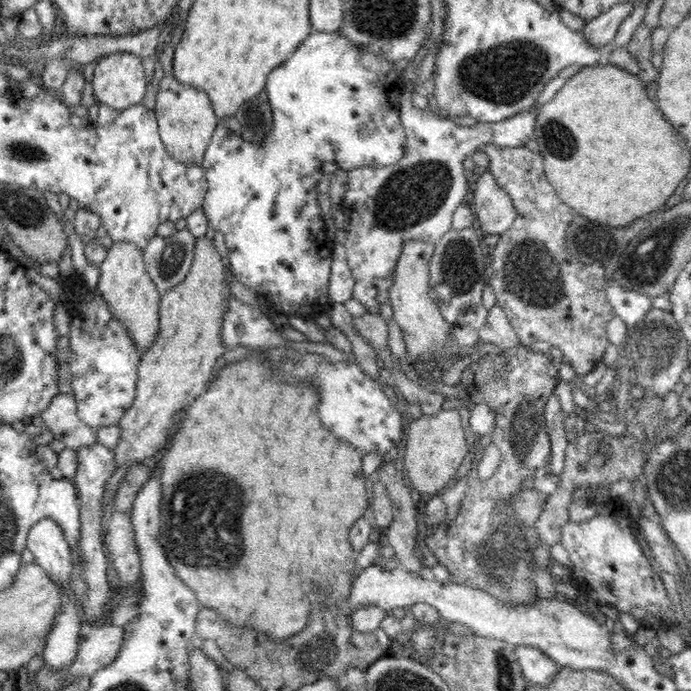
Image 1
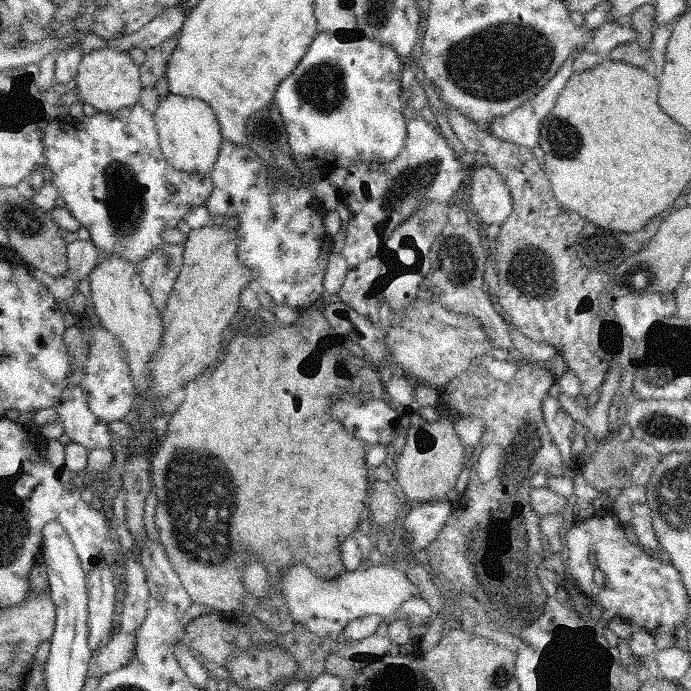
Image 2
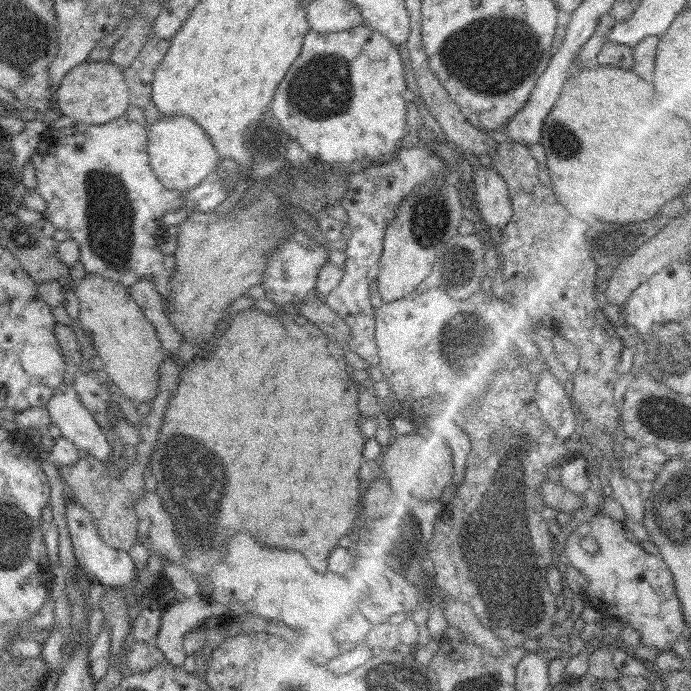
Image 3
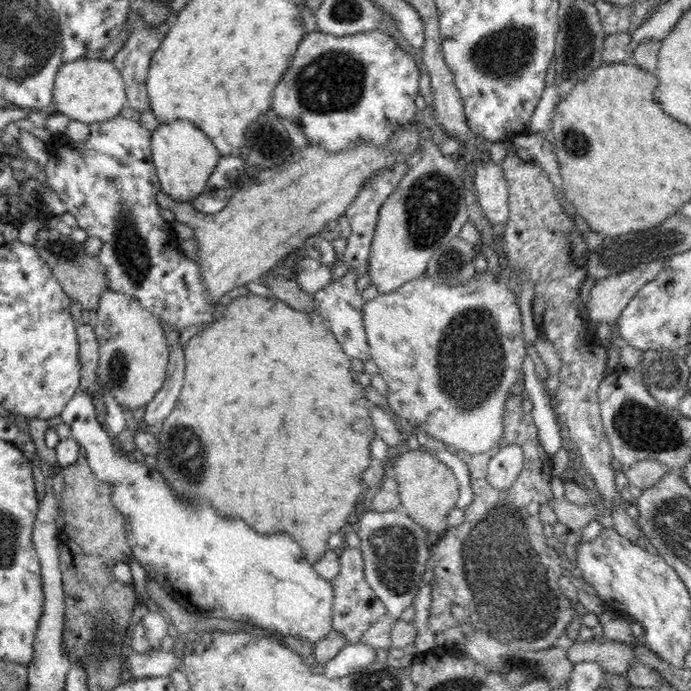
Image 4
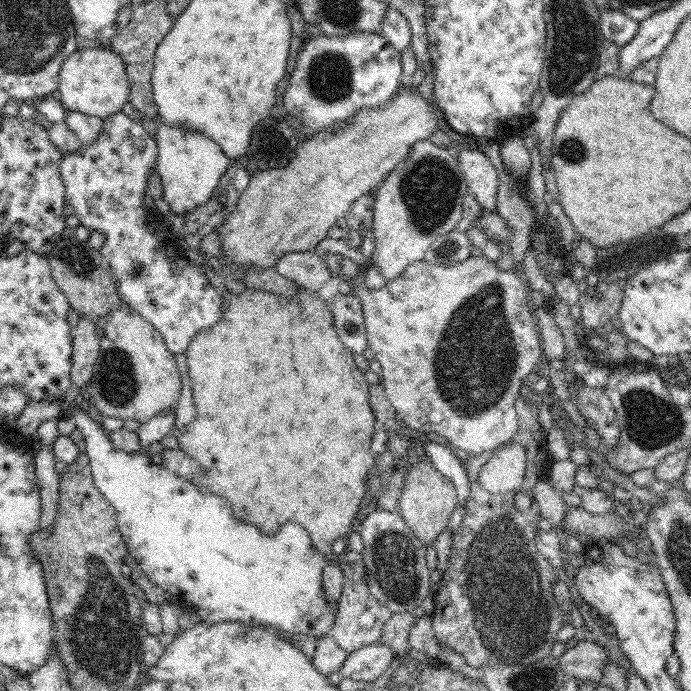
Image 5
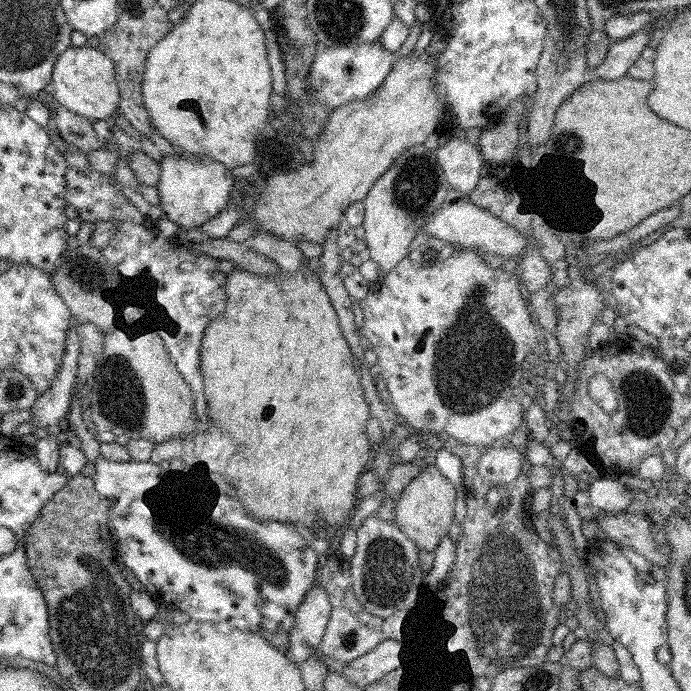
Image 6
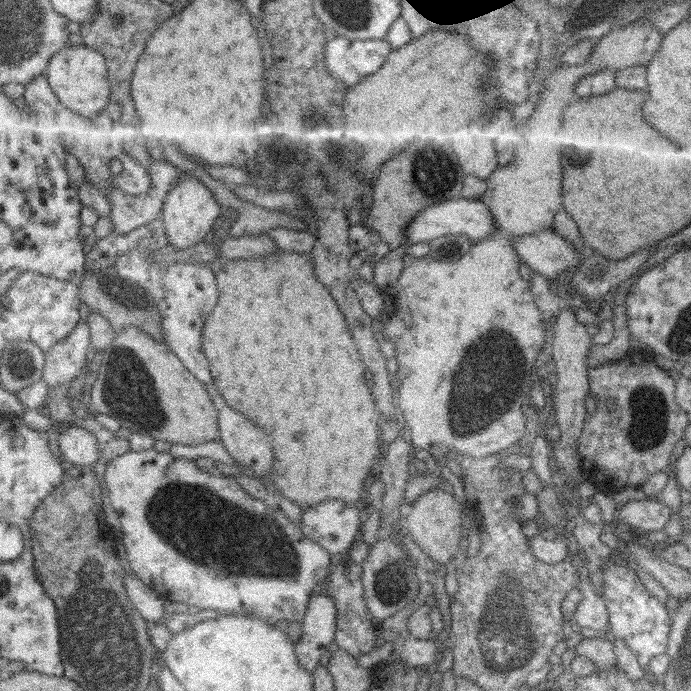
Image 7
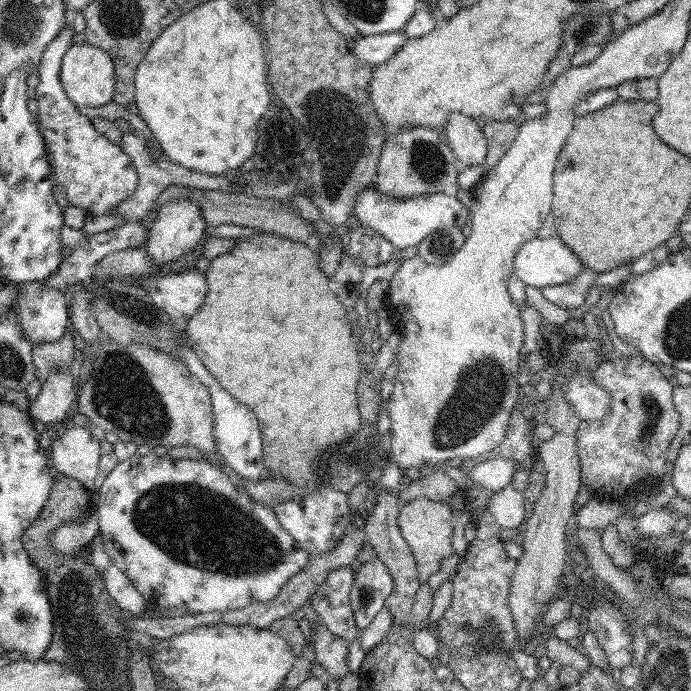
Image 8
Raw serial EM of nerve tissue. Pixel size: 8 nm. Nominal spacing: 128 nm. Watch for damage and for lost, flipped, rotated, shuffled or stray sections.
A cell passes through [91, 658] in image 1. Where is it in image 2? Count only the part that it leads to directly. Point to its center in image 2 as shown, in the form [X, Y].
[118, 652]

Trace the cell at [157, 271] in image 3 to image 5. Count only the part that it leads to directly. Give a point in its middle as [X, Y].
[106, 183]

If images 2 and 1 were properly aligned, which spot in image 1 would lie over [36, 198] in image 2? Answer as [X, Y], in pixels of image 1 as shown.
[49, 200]

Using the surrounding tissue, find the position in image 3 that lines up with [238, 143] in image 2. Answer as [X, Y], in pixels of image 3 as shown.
[232, 148]

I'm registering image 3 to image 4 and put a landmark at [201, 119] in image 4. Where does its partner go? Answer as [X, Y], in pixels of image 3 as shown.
[201, 124]

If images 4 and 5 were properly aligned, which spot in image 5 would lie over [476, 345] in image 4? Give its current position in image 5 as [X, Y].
[477, 332]

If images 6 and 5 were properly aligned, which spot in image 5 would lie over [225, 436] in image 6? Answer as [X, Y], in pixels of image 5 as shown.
[229, 430]

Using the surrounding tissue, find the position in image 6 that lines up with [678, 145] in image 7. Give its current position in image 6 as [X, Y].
[682, 130]

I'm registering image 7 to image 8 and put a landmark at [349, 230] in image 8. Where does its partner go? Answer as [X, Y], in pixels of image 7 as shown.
[349, 234]

